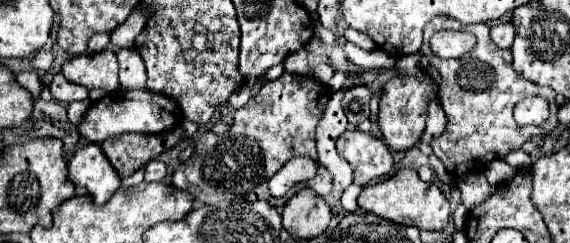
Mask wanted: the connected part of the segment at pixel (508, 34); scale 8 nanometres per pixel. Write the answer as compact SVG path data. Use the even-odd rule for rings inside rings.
M510 22L496 24L490 28L490 38L498 48L510 48L510 44L514 42L514 36L516 36L516 30Z

